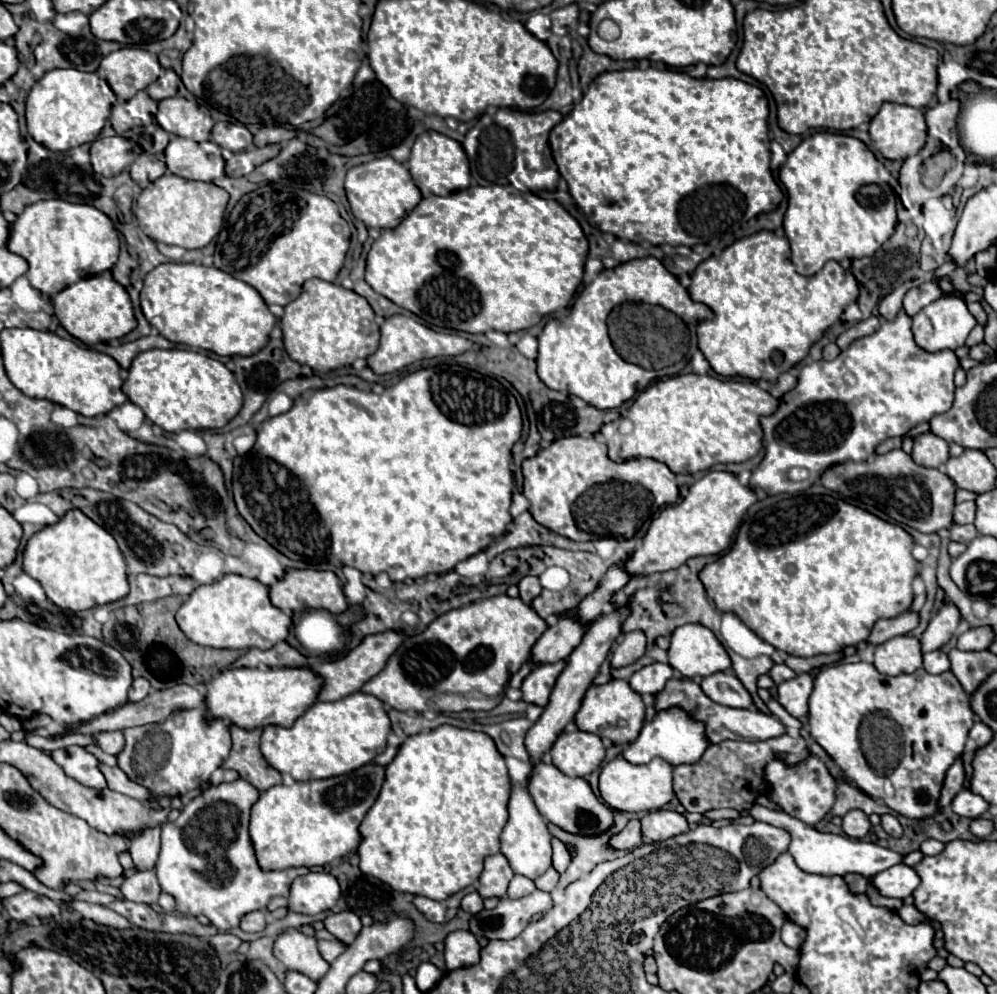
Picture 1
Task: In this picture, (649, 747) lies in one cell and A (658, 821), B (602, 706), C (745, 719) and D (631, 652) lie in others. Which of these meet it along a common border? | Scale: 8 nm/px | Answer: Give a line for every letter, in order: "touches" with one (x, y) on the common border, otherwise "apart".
A: apart
B: touches (637, 736)
C: touches (691, 718)
D: apart

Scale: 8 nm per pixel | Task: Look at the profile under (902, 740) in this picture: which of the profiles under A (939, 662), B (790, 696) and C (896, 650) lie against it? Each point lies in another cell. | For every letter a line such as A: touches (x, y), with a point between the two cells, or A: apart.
A: touches (934, 674)
B: touches (809, 696)
C: touches (894, 675)

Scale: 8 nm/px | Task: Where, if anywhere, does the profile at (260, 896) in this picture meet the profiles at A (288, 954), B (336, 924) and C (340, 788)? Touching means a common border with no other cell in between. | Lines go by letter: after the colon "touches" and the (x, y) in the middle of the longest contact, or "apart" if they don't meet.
A: apart
B: apart
C: touches (253, 846)

